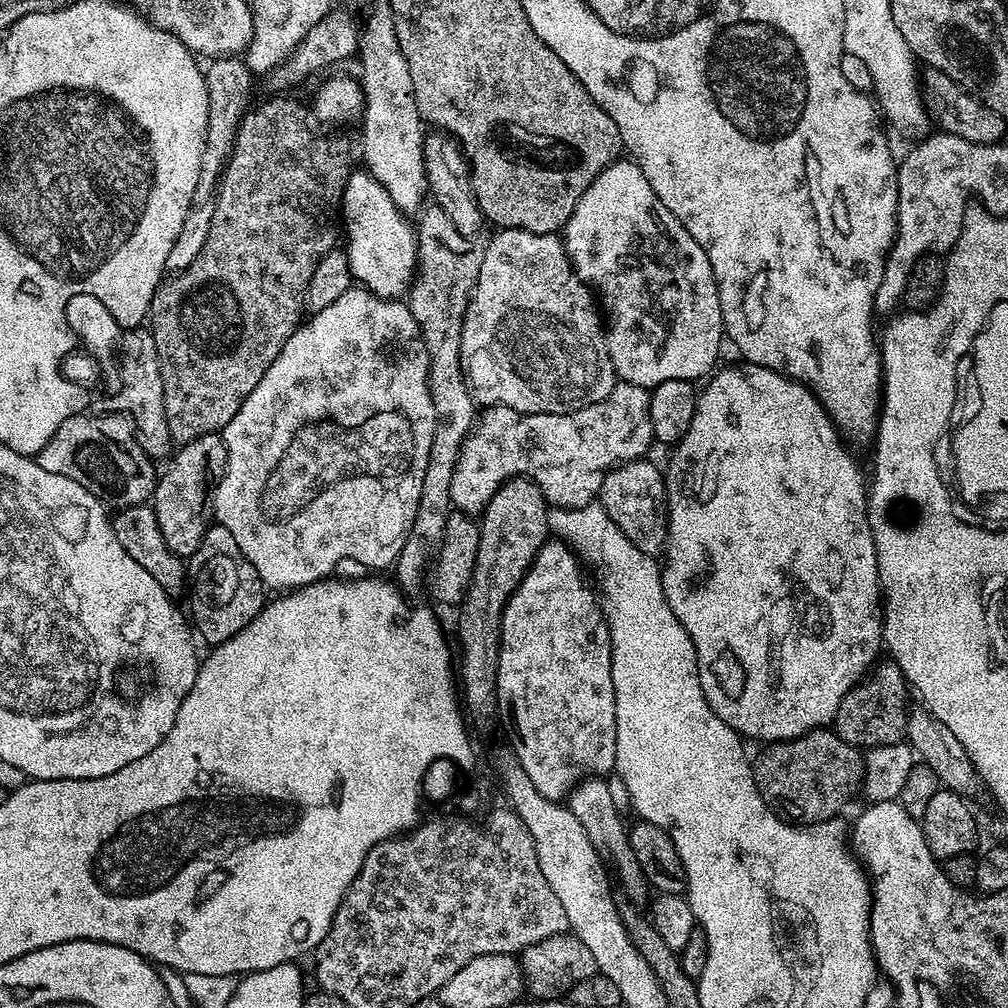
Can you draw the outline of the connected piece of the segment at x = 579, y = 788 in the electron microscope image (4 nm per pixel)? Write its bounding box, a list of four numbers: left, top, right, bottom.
[566,778,650,902]

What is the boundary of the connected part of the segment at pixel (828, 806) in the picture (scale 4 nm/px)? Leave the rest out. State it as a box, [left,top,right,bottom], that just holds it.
[752,727,866,826]

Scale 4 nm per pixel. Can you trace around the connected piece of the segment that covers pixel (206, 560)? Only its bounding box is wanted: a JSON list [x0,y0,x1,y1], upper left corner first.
[186,522,266,646]

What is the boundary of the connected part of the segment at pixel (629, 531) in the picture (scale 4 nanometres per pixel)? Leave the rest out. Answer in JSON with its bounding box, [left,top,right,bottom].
[598,461,666,557]

